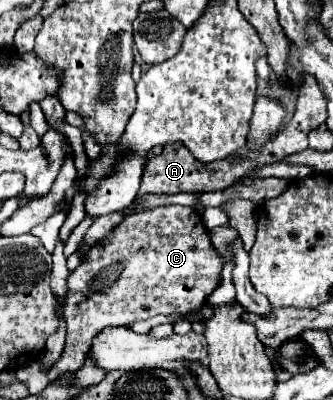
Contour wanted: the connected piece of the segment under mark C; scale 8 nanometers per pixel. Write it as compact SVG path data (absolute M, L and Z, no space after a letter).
M162 206L124 218L108 236L92 246L92 250L86 254L86 260L80 262L80 266L68 278L68 298L64 306L64 318L68 324L66 348L62 358L48 372L48 382L54 384L62 376L78 372L88 356L94 334L98 334L102 328L124 326L128 322L148 320L158 314L188 316L200 310L206 304L206 298L218 286L220 270L222 260L208 238L200 210L188 206Z

